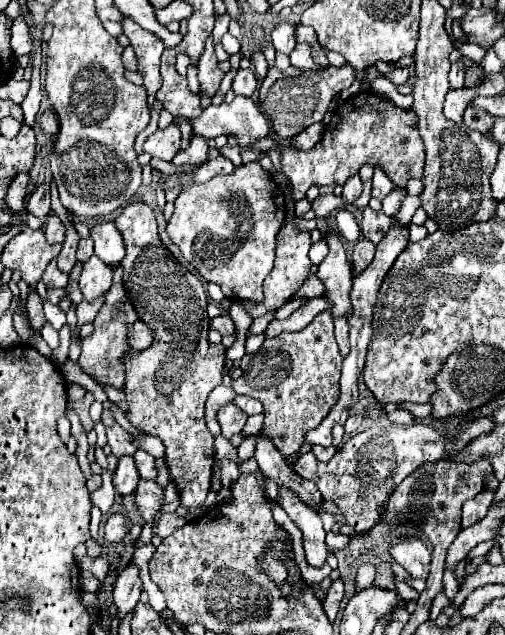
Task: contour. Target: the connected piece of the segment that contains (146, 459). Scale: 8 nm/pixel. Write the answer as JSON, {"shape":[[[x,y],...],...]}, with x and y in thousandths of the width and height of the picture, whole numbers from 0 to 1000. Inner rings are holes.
{"shape":[[[271,709],[263,715],[263,724],[271,731],[271,740],[275,740],[275,750],[287,753],[287,756],[307,756],[311,750],[311,737],[307,737],[307,721],[283,709]]]}

